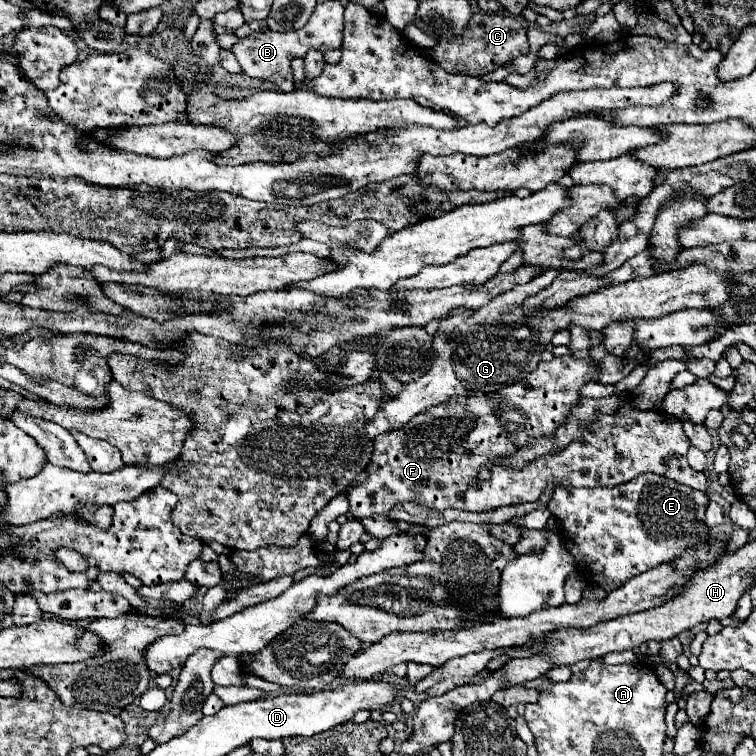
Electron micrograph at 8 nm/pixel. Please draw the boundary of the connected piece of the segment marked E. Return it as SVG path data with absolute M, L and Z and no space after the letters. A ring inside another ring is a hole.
M641 474L631 482L625 482L615 488L555 488L553 498L549 500L549 512L561 524L561 540L567 550L575 556L575 566L579 574L595 586L601 586L605 592L621 588L633 576L657 568L661 564L671 564L681 558L689 548L709 542L709 526L705 524L705 508L709 498L705 492L677 484L665 476Z

